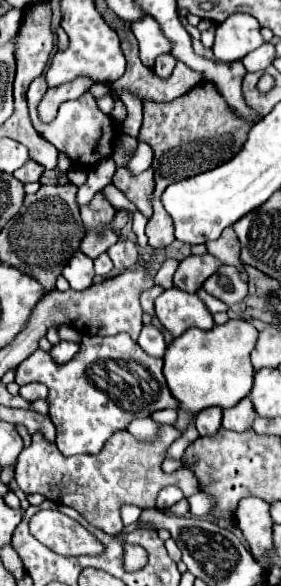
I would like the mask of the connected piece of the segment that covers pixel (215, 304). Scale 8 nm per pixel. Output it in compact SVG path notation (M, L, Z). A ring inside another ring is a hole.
M198 289L198 293L196 293L202 301L204 301L204 305L208 307L208 311L210 313L218 313L218 311L228 311L228 305L226 303L222 303L220 299L216 299L216 297L212 297L212 295L208 295L204 289Z

